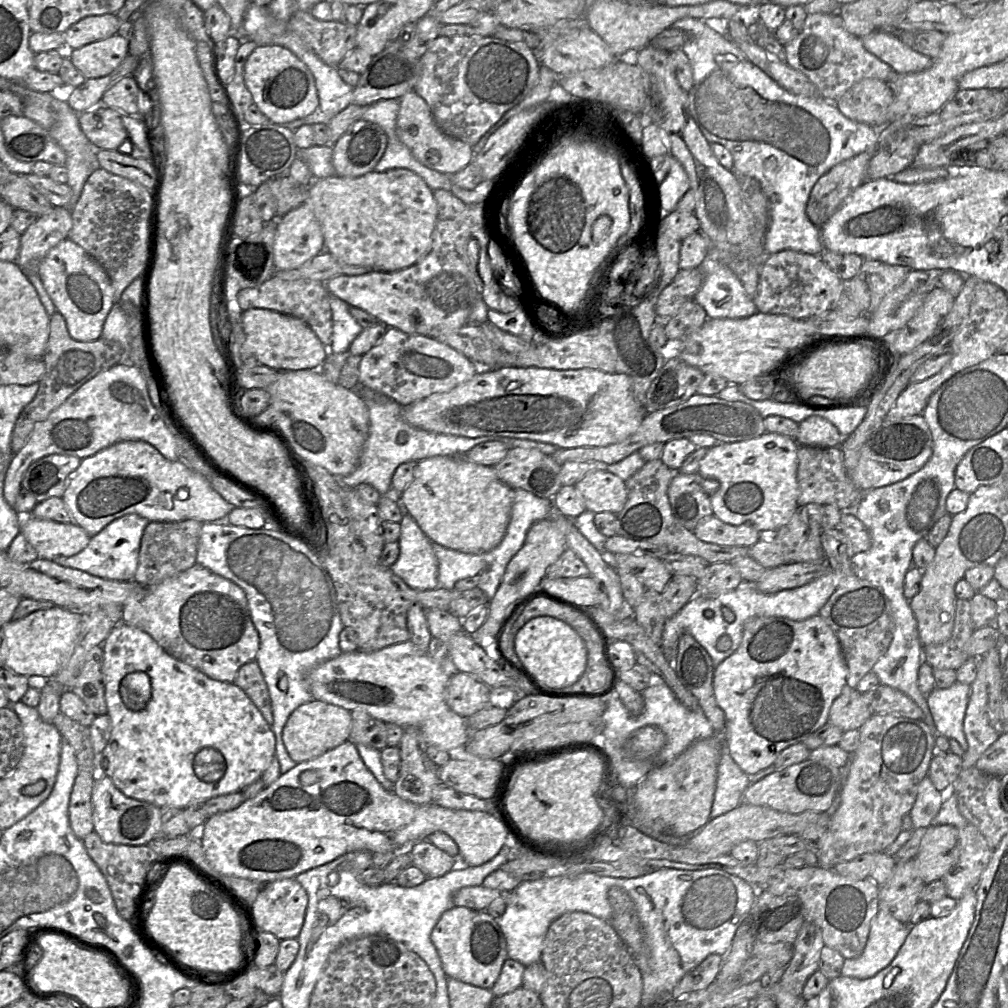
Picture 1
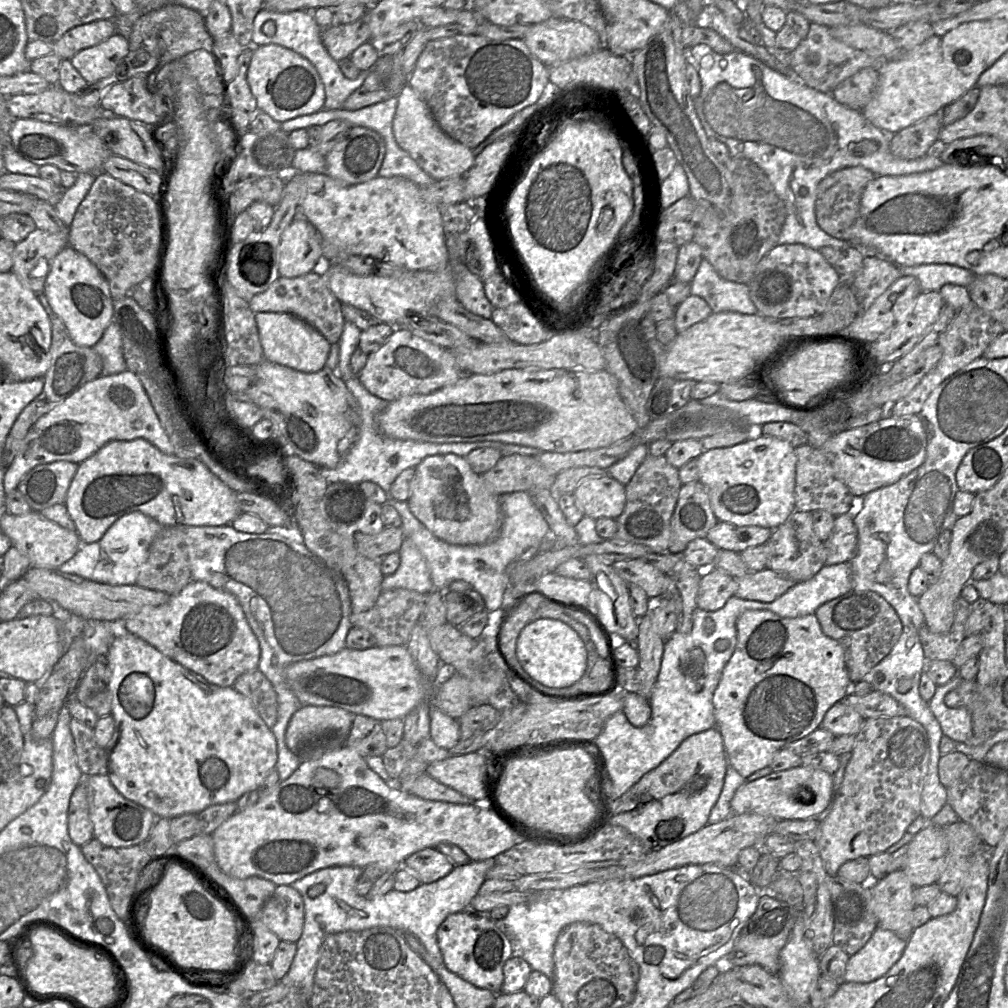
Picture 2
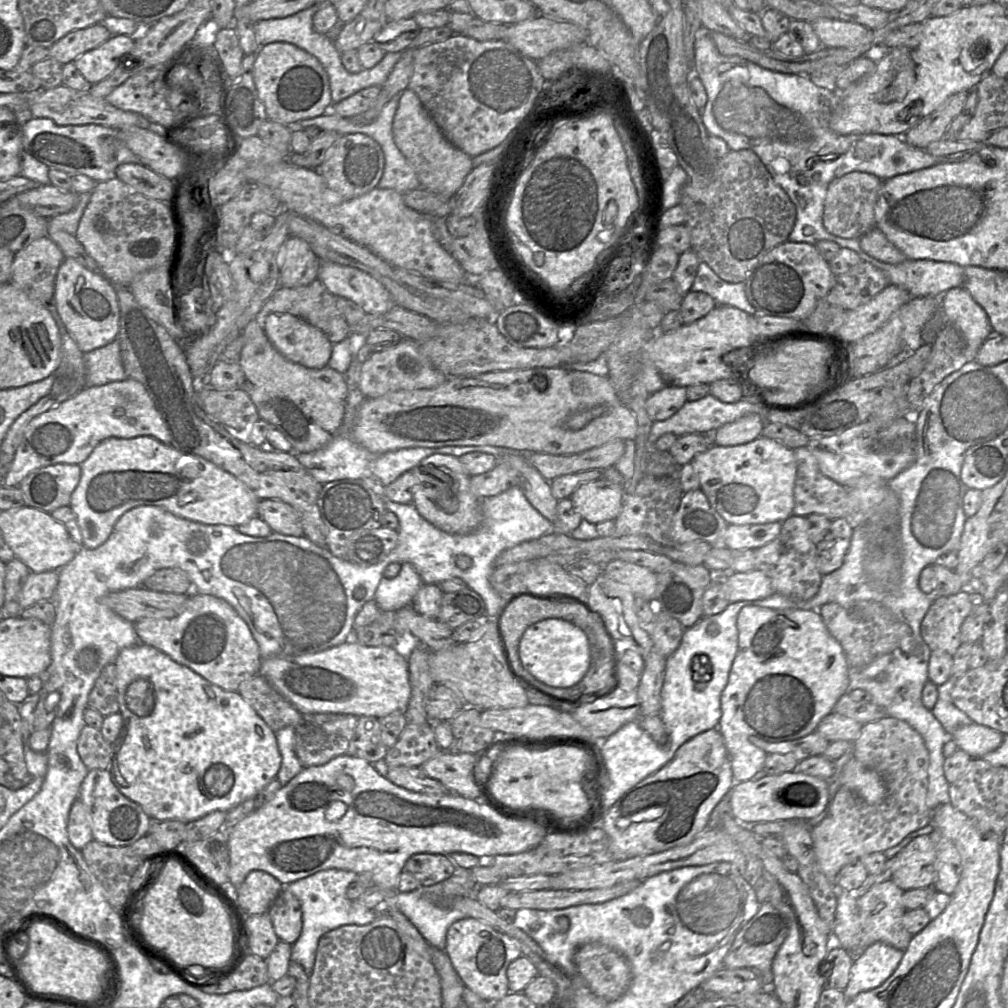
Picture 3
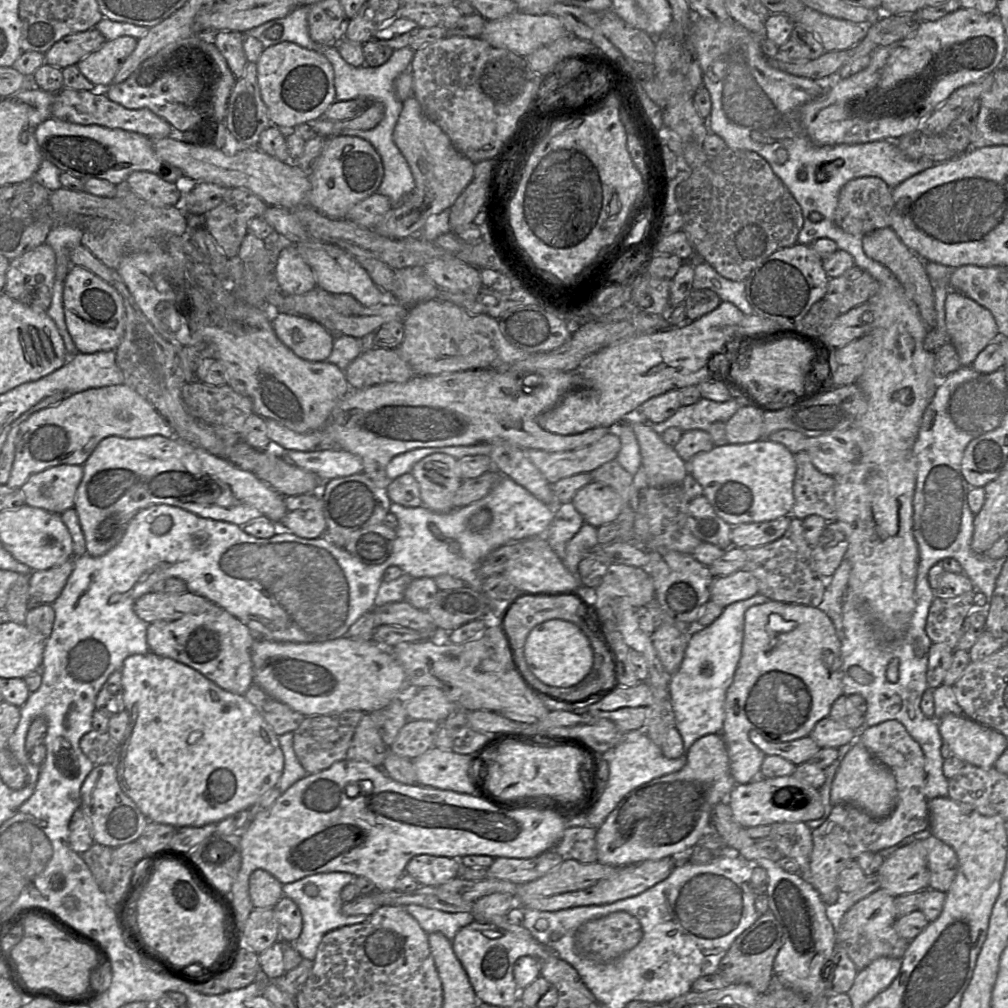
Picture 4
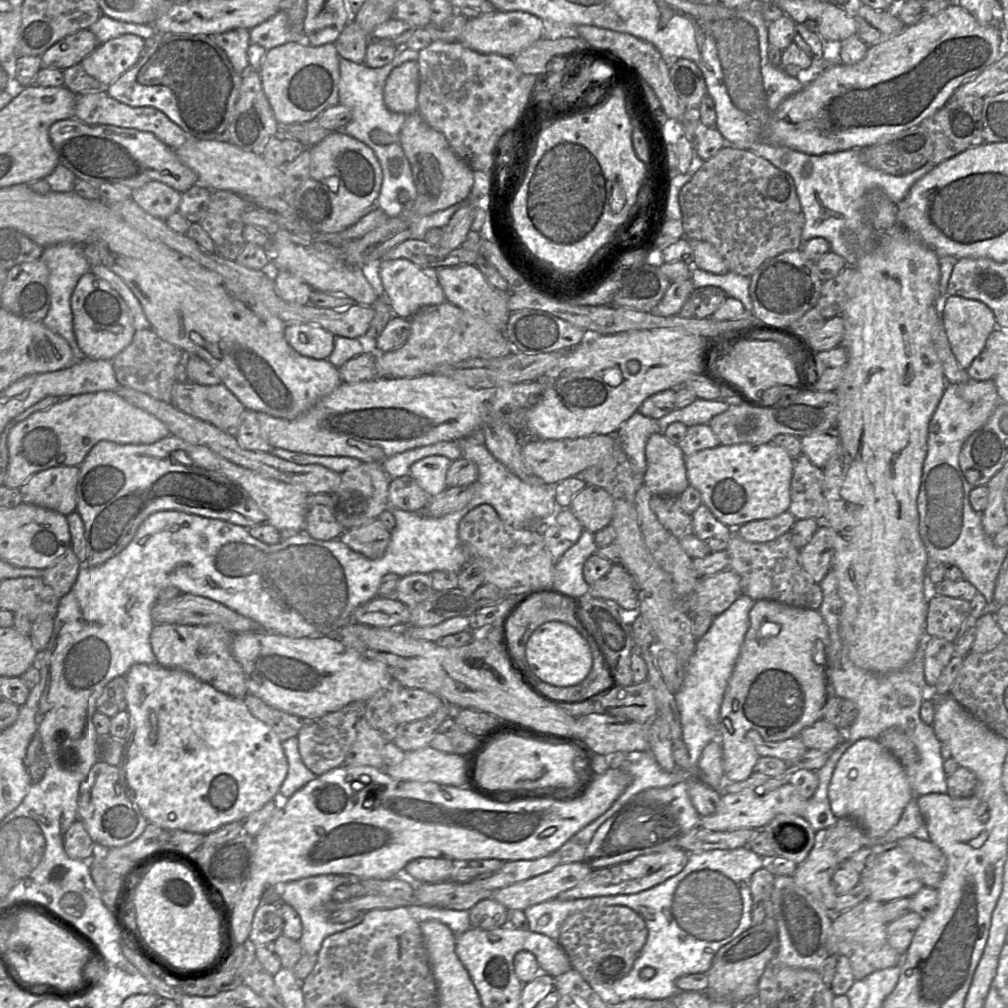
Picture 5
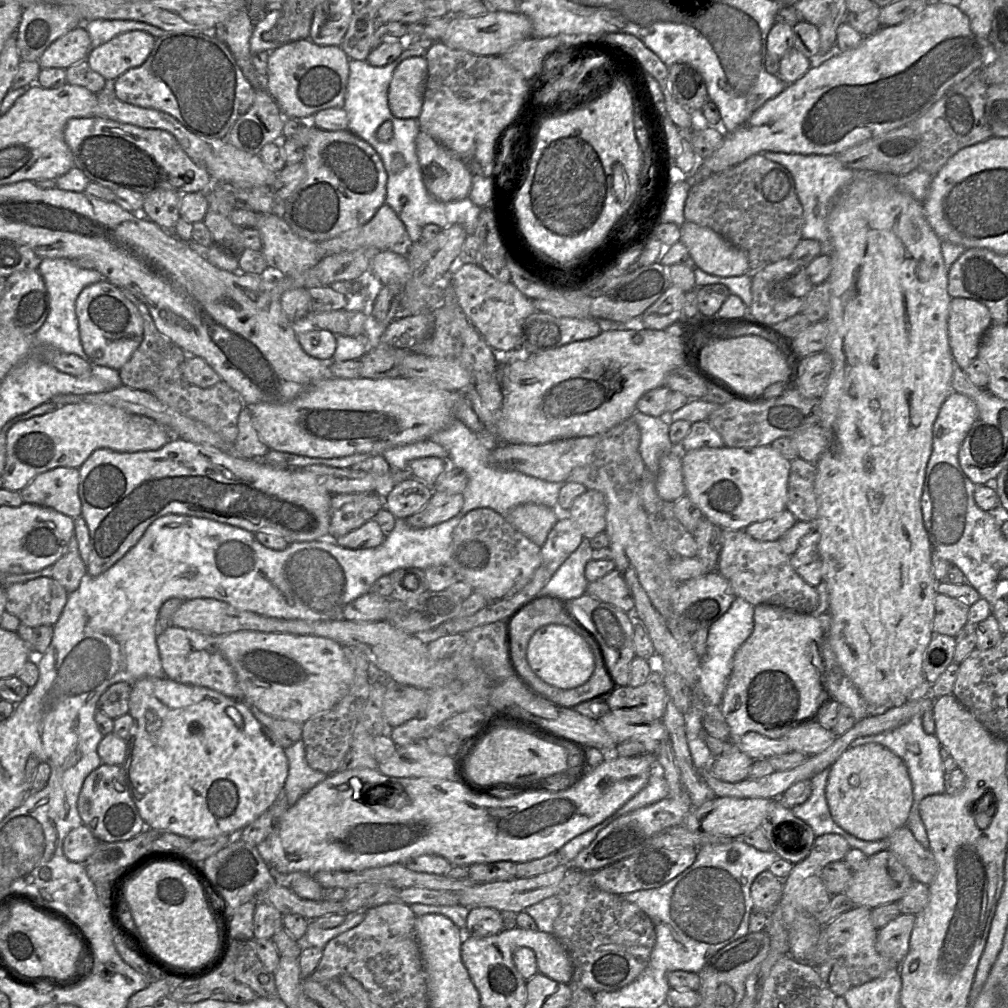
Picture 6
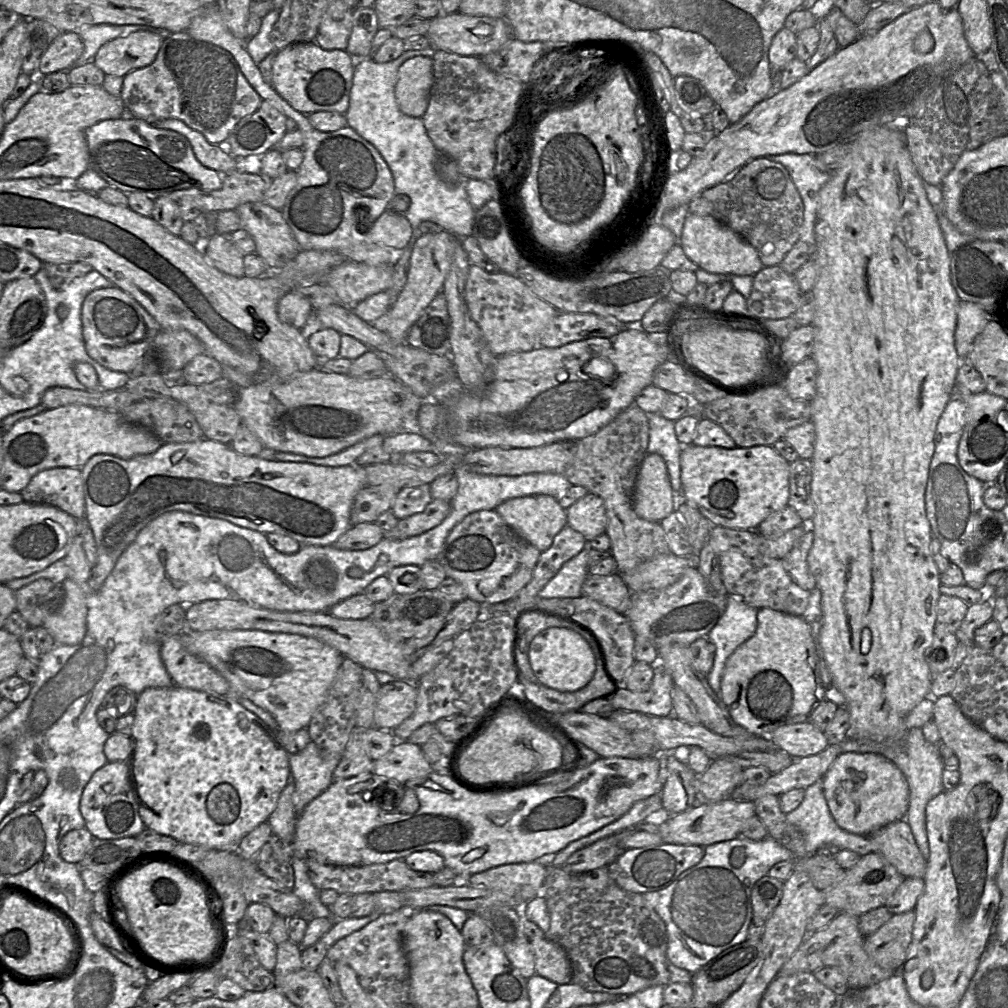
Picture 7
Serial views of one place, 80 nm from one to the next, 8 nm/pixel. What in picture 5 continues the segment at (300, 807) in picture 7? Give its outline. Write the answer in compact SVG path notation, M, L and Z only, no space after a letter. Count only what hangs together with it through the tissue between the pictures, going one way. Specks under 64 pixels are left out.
M296 736L282 741L281 746L288 762L287 775L279 790L278 798L282 801L291 797L297 790L317 776L303 763L298 750L298 739Z

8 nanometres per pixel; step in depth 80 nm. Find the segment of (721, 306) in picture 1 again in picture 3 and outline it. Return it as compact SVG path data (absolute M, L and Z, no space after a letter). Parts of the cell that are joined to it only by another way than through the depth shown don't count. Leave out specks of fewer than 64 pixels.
M701 261L691 291L705 292L709 294L717 305L728 305L736 307L750 315L757 310L749 303L745 283L729 283L722 280L712 268Z

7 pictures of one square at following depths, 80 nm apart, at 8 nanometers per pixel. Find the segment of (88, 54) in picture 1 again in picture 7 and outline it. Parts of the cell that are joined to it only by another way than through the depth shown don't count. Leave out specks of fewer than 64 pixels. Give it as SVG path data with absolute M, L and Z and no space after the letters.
M146 30L131 32L102 45L92 62L105 75L124 77L133 70L151 64L163 39L162 36Z

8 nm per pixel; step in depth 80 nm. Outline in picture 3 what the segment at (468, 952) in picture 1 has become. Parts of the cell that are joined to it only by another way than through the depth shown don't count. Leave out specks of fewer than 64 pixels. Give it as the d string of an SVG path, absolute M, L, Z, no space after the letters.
M471 917L458 920L449 927L445 952L464 985L489 1002L496 1002L510 992L507 969L512 961L522 956L519 945L513 939Z

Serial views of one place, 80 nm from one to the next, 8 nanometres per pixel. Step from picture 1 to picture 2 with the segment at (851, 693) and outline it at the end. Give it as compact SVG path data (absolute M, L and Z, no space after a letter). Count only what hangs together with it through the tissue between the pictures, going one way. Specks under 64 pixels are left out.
M838 701L826 712L821 727L835 737L856 735L864 723L864 718L846 702Z

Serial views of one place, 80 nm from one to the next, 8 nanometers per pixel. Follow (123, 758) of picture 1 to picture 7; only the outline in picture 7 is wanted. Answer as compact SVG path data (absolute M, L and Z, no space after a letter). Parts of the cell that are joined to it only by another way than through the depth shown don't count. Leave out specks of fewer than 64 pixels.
M177 685L169 687L150 687L137 695L136 706L133 712L132 750L127 760L130 771L130 780L138 804L139 815L146 828L160 834L175 838L179 843L197 844L210 850L234 849L240 839L253 830L268 817L276 807L281 792L290 780L288 753L279 742L276 732L261 718L246 709L231 694L221 695L204 691L182 688Z

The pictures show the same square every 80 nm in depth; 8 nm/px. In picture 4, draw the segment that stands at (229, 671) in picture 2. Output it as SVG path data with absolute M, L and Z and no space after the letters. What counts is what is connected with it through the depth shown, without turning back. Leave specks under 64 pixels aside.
M218 605L178 620L152 622L147 627L150 652L185 664L222 689L240 695L244 695L253 683L251 653L254 642L251 630Z

